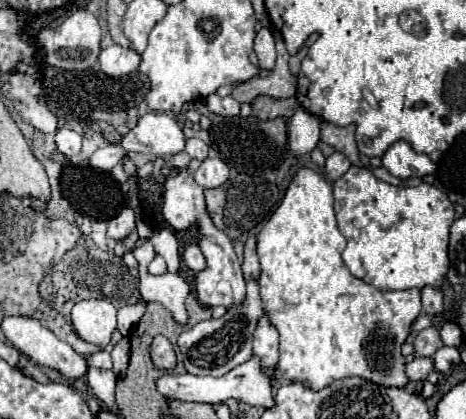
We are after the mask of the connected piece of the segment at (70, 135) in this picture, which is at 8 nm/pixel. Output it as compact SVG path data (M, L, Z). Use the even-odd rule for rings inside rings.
M63 126L55 132L55 142L57 142L57 150L61 154L65 154L67 158L77 156L81 152L81 136L67 126Z

